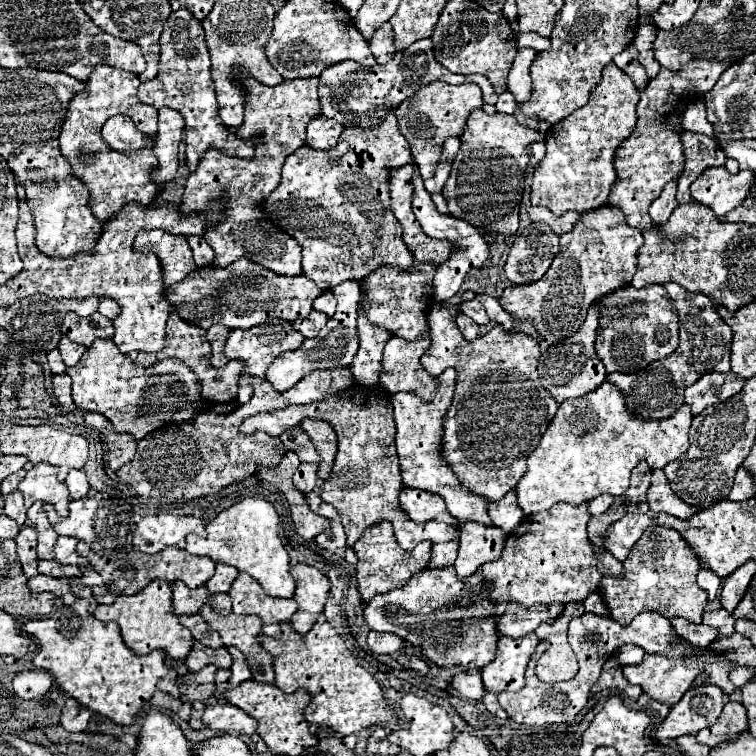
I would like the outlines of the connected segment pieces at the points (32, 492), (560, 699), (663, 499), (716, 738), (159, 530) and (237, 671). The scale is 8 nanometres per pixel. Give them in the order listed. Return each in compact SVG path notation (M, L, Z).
M46 463L34 465L26 477L20 481L18 489L24 495L24 505L30 507L36 501L52 503L60 515L68 515L68 487L56 479L58 469Z
M540 641L530 663L526 669L526 685L520 691L514 693L498 693L498 701L502 705L502 709L508 713L510 719L514 719L516 723L524 723L524 725L550 725L550 723L572 723L576 719L576 715L580 713L580 703L584 701L584 707L590 699L590 689L592 685L598 681L596 677L574 677L570 681L564 683L542 683L538 681L538 677L534 675L534 667L538 657L548 649L550 643L548 641Z
M662 469L652 471L652 485L650 485L650 491L648 491L648 505L654 513L658 513L658 509L664 509L664 513L680 517L680 519L688 519L690 513L698 511L698 509L692 509L690 505L682 503L674 495L674 491L670 491L670 485L668 485L666 475L664 475Z
M728 701L720 713L720 717L716 719L716 723L712 723L710 727L698 731L696 739L708 747L714 747L722 741L728 741L732 737L736 737L738 733L748 729L748 717L746 717L746 709L736 703L736 701Z
M156 513L144 517L134 531L134 547L142 553L160 553L170 545L178 545L188 533L204 535L204 523L196 517L178 517L170 513Z
M226 647L226 649L230 651L230 655L232 655L232 659L234 659L234 663L232 663L232 667L230 667L230 671L232 671L230 687L238 687L240 683L252 679L252 673L250 673L248 663L246 663L246 659L244 659L244 655L242 655L240 649L236 649L236 647Z

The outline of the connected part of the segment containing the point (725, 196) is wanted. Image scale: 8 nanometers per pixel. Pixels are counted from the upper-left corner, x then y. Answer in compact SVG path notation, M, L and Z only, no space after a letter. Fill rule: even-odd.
M708 167L692 183L690 191L694 201L710 207L720 217L738 207L738 203L742 203L752 183L754 183L752 171L740 171L736 175L730 175L726 167Z

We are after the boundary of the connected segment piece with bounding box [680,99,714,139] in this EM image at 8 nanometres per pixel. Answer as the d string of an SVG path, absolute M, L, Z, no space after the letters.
M694 101L686 107L686 111L682 113L682 129L688 129L688 131L700 131L708 137L714 139L714 133L712 133L712 127L706 119L706 109L704 109L704 101Z

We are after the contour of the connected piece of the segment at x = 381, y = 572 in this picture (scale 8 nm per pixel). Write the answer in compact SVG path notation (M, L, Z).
M380 521L374 527L366 529L366 533L356 541L356 545L352 547L358 555L358 563L356 563L356 577L358 577L358 591L364 599L364 603L368 603L370 599L374 599L376 595L382 593L390 593L394 589L404 587L412 575L424 571L428 567L430 561L430 551L432 551L432 543L424 541L418 543L412 551L402 551L394 539L392 533L392 523L390 521Z

